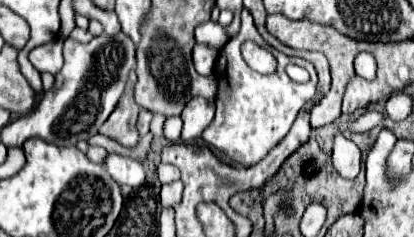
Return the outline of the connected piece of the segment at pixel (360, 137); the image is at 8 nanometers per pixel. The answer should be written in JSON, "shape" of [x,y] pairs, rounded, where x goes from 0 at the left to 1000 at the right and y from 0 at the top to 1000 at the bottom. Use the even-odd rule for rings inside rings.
{"shape":[[[915,532],[911,540],[901,540],[901,549],[891,549],[891,557],[882,557],[882,565],[857,565],[857,557],[848,557],[848,549],[833,549],[829,565],[838,574],[838,582],[848,582],[867,624],[872,624],[872,641],[882,641],[882,658],[886,658],[886,641],[896,633],[896,616],[906,608],[906,591],[911,591],[911,565],[915,565]]]}

